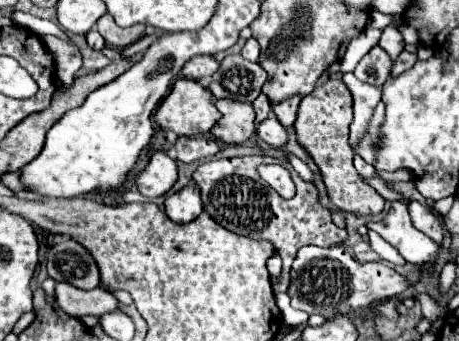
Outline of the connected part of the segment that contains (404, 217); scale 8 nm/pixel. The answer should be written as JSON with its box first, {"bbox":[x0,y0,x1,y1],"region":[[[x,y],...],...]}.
{"bbox":[368,200,440,268],"region":[[[394,200],[386,218],[376,224],[368,224],[368,228],[396,246],[404,260],[412,264],[424,264],[426,268],[430,268],[440,250],[434,240],[412,226],[404,200]]]}

